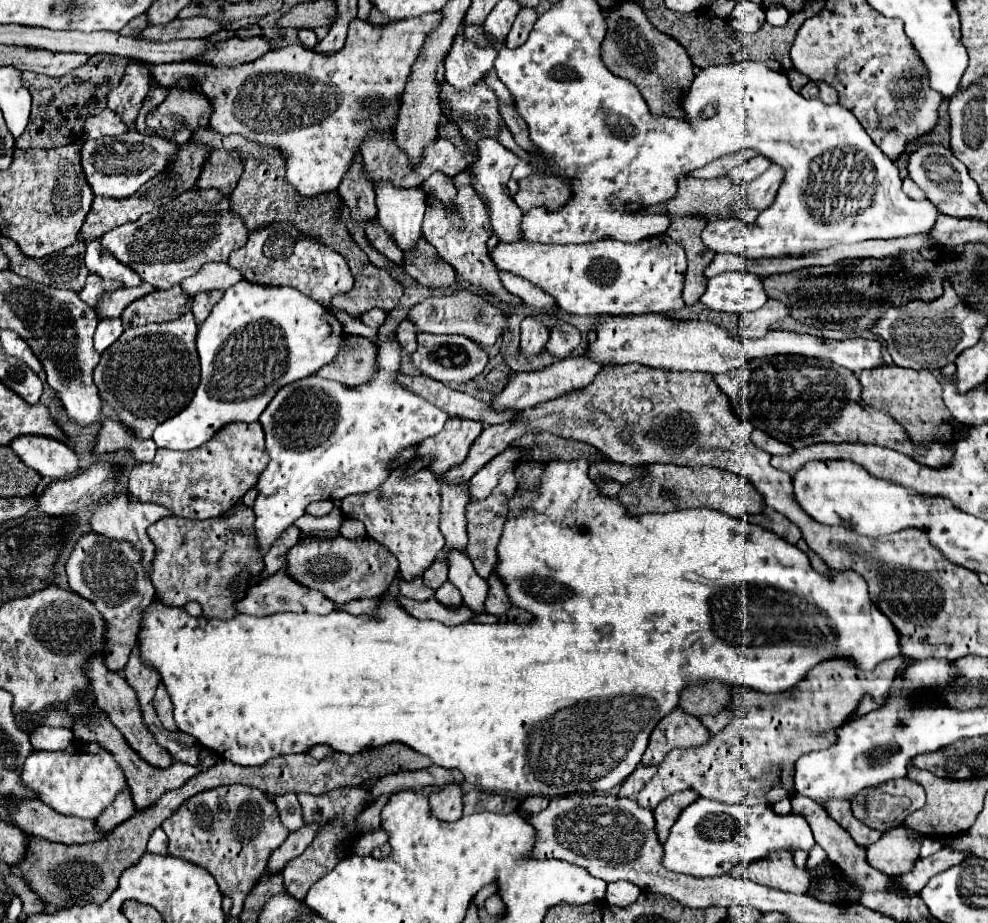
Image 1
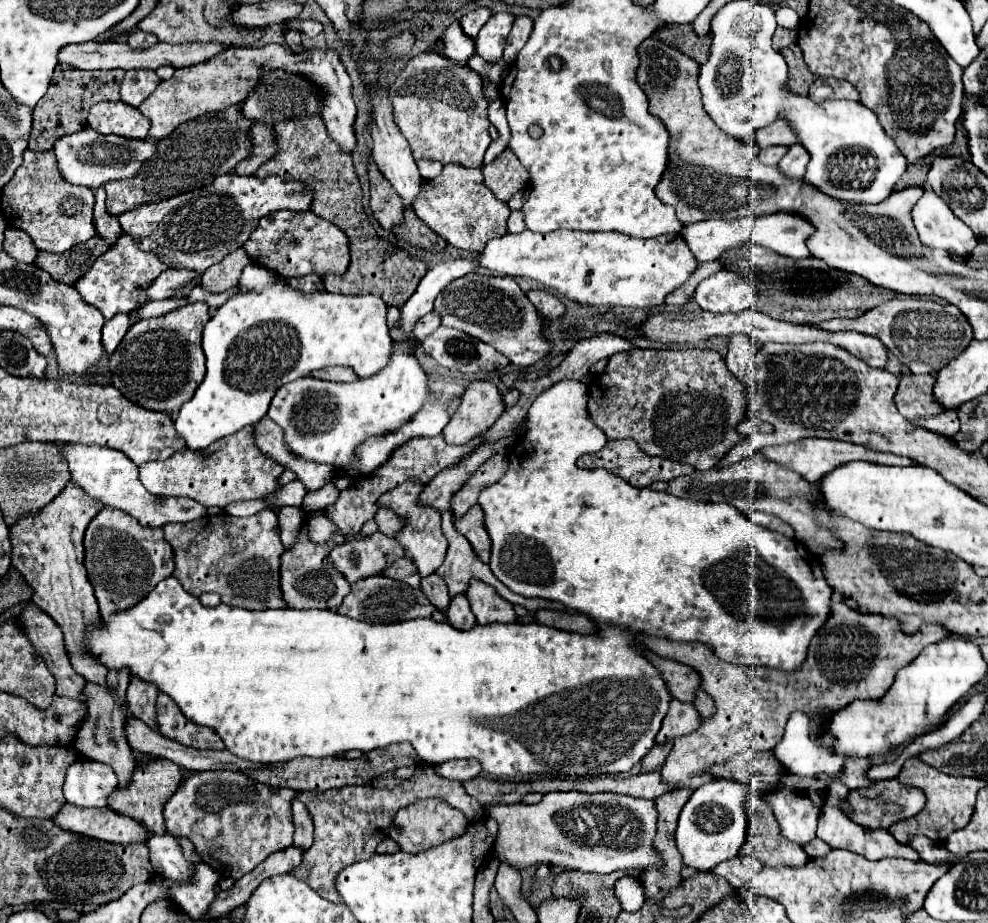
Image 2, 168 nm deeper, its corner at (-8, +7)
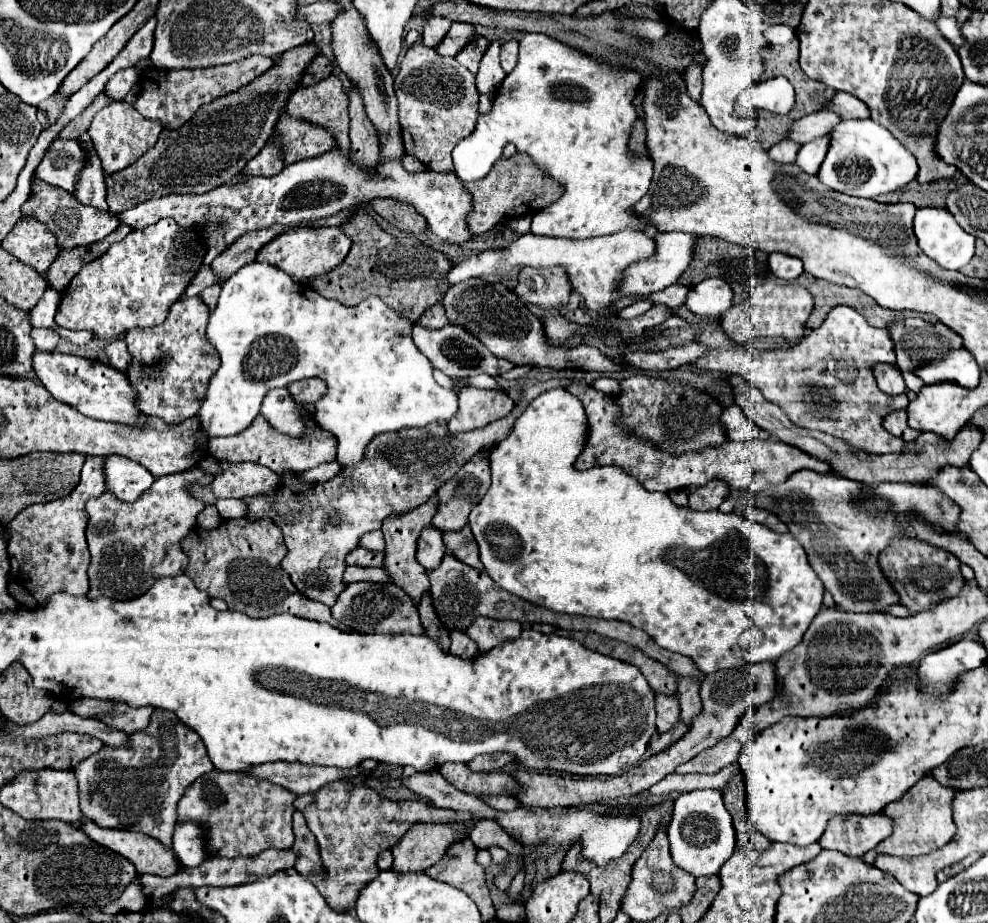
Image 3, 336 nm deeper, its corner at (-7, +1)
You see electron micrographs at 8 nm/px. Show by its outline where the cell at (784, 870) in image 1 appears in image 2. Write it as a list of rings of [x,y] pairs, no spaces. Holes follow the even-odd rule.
[[[750,800],[746,804],[750,816],[748,838],[740,854],[756,856],[762,866],[804,866],[808,862],[808,854],[802,846],[792,844],[782,836],[776,818],[772,816],[772,808],[760,800]]]

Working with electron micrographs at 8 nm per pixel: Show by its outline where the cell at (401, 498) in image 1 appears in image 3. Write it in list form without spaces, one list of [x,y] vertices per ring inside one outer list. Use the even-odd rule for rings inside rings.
[[[427,526],[417,542],[417,562],[427,568],[433,570],[441,564],[441,558],[445,556],[445,546],[441,540],[441,532],[433,526]]]

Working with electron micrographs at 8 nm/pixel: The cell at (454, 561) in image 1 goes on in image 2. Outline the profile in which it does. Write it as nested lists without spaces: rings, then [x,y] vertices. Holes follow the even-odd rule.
[[[472,580],[466,592],[472,612],[476,616],[478,624],[490,624],[490,622],[516,622],[516,614],[512,610],[512,604],[506,600],[500,600],[488,584],[482,580]]]

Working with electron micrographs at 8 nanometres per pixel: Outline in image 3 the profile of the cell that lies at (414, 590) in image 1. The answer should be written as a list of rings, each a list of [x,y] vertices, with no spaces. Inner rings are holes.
[[[347,566],[343,574],[343,584],[351,582],[389,582],[389,576],[383,568],[361,568],[361,566]]]

